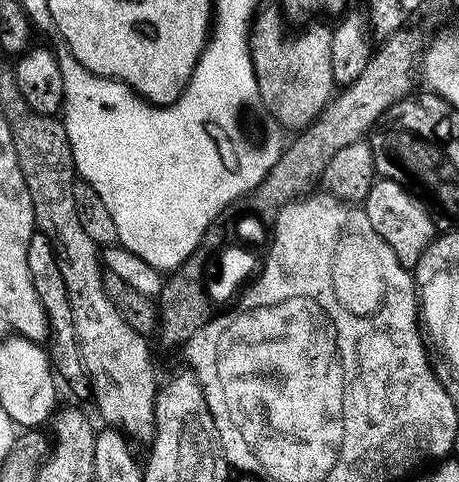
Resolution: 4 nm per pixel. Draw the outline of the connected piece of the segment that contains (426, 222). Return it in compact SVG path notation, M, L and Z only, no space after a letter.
M379 179L366 199L361 202L361 208L365 211L369 223L373 223L373 231L377 231L377 235L381 235L381 239L389 243L389 251L397 255L397 259L406 269L414 270L419 264L421 255L437 236L436 218L432 216L427 206L405 186L398 185L396 181Z

